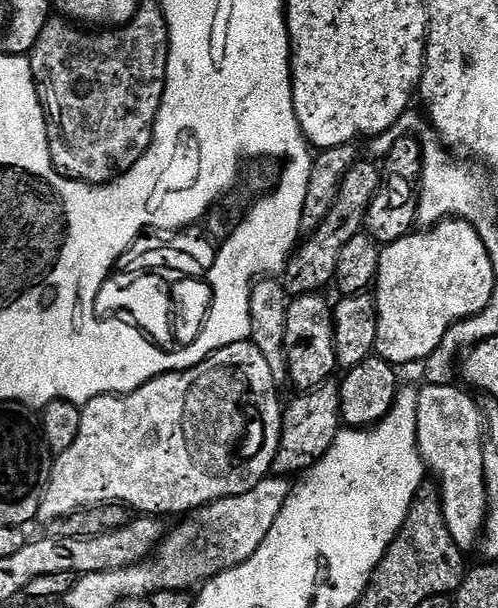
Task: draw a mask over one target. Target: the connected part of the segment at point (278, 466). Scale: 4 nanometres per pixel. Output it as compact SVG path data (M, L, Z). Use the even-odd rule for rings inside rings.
M328 382L321 384L317 388L304 391L290 405L289 403L283 409L283 437L279 443L279 449L275 455L274 475L295 476L306 474L311 471L313 465L321 462L325 454L329 454L329 448L337 438L341 430L341 421L339 419L339 386L338 383Z

